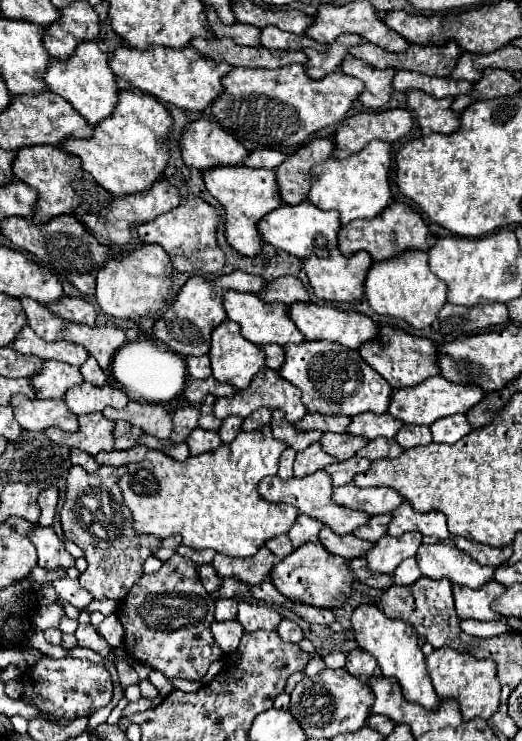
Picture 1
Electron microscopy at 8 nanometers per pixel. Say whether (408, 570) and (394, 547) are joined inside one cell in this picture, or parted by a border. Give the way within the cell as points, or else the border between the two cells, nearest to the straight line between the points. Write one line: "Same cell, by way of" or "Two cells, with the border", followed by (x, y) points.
Two cells, with the border (391, 575), (394, 572), (394, 569), (398, 567), (398, 565), (400, 565), (402, 561), (405, 561), (409, 558), (415, 558)

